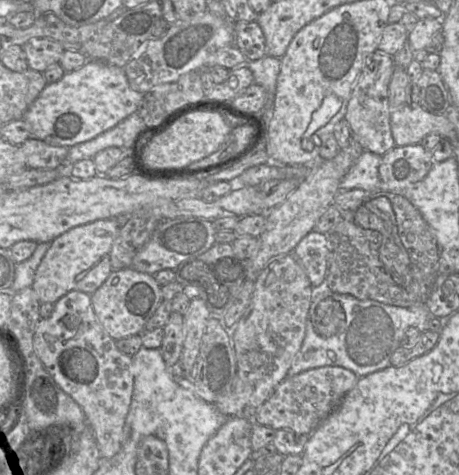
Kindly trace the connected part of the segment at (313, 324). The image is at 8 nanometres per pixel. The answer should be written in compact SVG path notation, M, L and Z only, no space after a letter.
M325 278L323 284L312 287L312 302L308 311L306 334L302 346L287 372L287 377L293 377L304 371L324 366L339 366L349 369L359 378L385 369L391 366L391 356L400 347L406 329L416 327L429 314L426 305L404 308L335 293L326 285Z

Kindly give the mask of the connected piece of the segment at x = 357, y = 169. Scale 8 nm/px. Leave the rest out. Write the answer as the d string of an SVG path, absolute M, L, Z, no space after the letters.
M363 151L355 164L340 182L340 190L362 189L370 192L386 192L379 190L379 166L382 156L370 151Z

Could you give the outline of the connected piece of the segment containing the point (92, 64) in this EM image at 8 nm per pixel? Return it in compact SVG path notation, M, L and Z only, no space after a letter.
M88 60L81 68L66 72L59 81L47 84L22 119L31 126L33 138L52 146L72 147L112 129L125 118L137 112L143 95L144 93L137 92L130 87L124 68Z

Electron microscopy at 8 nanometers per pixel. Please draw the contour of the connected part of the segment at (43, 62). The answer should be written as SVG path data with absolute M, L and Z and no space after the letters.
M50 38L31 39L23 45L29 69L44 73L52 65L60 62L64 47Z

